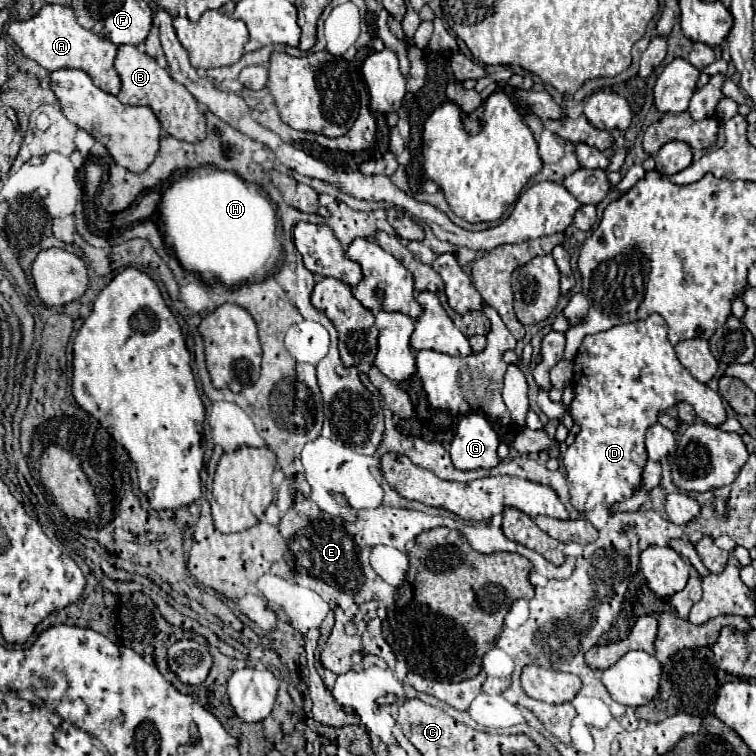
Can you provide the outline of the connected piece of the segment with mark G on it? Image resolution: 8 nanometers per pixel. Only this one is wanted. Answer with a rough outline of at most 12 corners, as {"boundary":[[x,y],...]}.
{"boundary":[[482,413],[460,419],[450,445],[460,469],[498,465],[498,443]]}

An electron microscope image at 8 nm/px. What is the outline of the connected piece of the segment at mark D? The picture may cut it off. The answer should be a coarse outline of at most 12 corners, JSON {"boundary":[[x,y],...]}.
{"boundary":[[660,315],[586,335],[564,451],[570,503],[640,489],[644,433],[680,401],[726,421]]}

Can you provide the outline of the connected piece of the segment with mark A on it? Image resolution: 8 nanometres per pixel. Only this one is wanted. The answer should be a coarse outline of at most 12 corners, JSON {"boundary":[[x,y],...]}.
{"boundary":[[46,3],[8,35],[48,71],[82,69],[118,95],[116,45]]}

